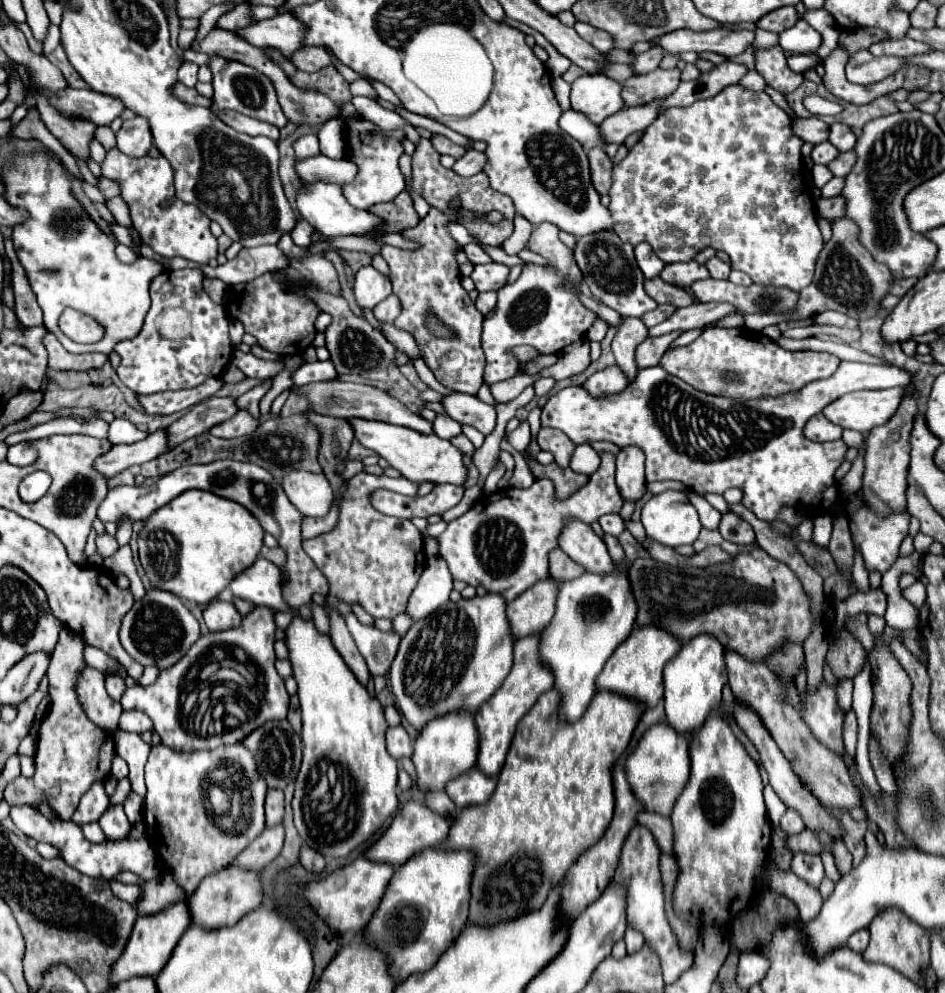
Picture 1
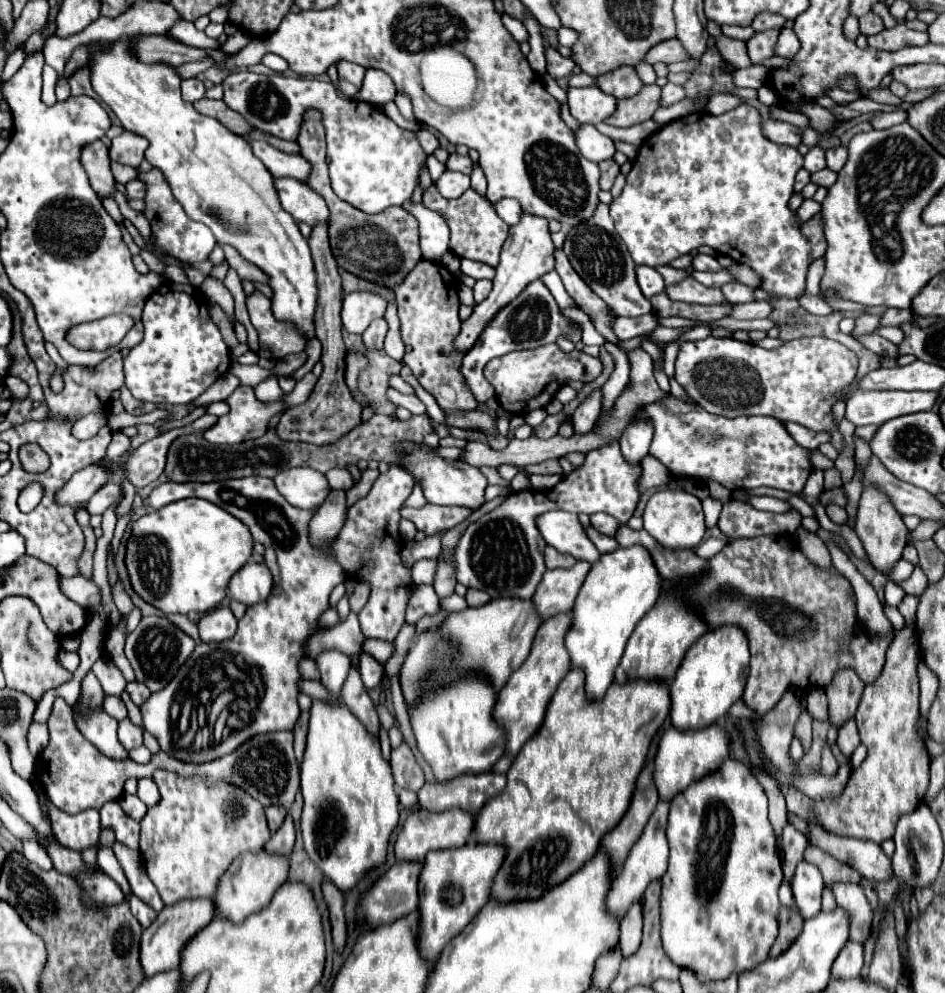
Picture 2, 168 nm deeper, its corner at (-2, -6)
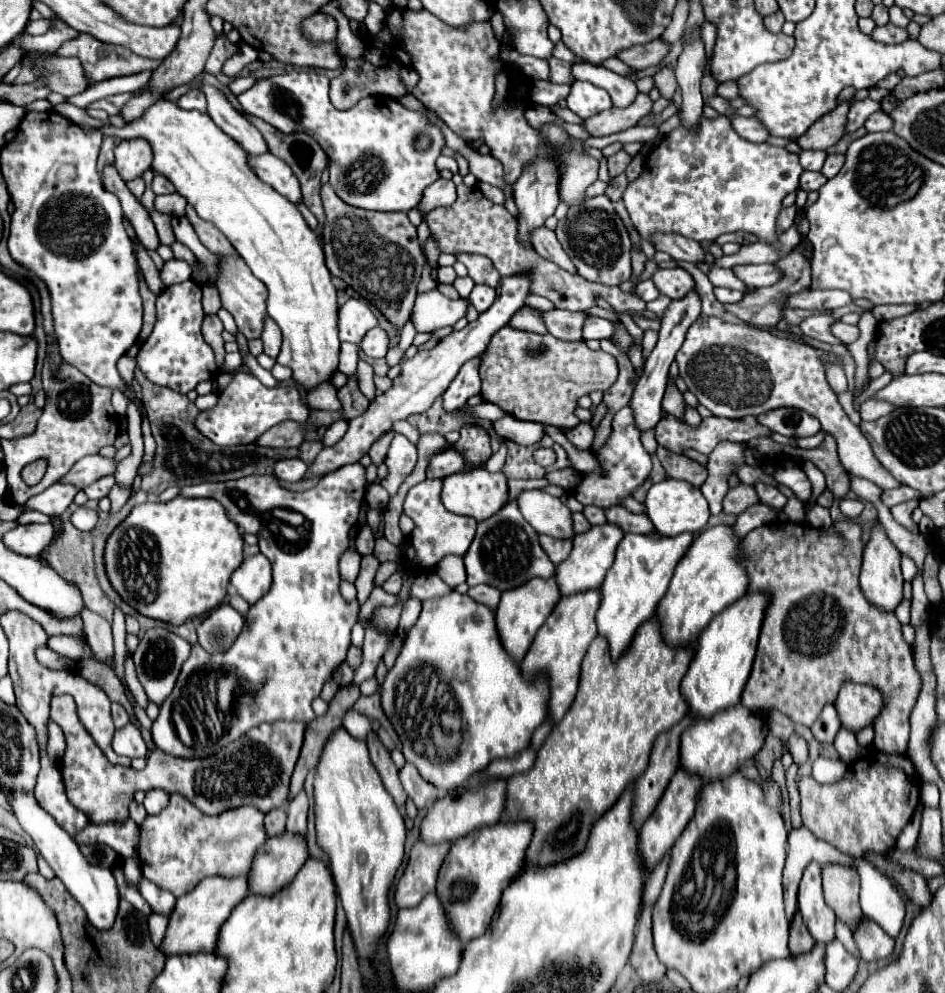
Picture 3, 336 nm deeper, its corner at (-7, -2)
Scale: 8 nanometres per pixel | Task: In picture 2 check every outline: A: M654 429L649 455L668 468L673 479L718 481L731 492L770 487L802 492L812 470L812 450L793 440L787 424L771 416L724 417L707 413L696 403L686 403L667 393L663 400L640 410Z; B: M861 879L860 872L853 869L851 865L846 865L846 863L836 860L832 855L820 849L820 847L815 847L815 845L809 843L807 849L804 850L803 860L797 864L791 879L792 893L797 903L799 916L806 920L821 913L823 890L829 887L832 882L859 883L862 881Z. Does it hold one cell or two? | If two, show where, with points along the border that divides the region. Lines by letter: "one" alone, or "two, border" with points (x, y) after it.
A: one
B: two, border (803, 860), (811, 862), (819, 870), (826, 886)

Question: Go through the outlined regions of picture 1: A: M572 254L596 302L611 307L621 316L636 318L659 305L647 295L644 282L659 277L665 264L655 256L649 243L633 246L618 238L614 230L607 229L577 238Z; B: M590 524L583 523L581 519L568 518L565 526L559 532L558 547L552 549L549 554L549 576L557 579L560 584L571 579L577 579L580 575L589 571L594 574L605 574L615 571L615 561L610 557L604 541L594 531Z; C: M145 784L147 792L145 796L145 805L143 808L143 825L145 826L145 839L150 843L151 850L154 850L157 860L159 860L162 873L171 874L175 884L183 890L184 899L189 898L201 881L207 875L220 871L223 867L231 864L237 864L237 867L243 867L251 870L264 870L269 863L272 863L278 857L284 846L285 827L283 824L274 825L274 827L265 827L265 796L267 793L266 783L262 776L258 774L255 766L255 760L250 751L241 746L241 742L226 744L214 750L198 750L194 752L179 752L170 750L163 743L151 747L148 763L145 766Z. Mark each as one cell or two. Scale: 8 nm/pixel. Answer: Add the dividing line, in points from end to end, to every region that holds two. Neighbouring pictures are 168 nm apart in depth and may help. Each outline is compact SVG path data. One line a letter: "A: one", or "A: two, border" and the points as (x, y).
A: two, border (635, 246), (633, 251), (634, 258), (645, 279)
B: two, border (557, 547), (561, 548), (585, 570)
C: two, border (265, 827), (233, 860), (233, 863)

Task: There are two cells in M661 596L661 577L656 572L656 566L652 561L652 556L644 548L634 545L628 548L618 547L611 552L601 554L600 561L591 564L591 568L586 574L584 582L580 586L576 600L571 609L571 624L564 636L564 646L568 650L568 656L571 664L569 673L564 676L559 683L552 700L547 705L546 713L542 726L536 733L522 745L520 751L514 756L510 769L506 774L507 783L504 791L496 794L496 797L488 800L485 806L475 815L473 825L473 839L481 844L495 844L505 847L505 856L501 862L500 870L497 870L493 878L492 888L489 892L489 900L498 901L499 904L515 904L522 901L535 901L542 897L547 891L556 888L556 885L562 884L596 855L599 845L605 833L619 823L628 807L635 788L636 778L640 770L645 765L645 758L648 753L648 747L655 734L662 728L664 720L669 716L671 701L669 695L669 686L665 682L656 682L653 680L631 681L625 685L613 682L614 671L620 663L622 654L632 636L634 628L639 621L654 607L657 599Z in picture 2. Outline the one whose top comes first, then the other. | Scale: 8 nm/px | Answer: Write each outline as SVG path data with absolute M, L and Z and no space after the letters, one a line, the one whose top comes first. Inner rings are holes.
M638 545L628 548L618 547L601 554L600 561L591 564L577 593L570 612L571 624L564 636L564 646L568 650L571 668L581 669L584 673L586 699L592 702L602 699L608 687L613 685L614 671L624 654L629 637L632 636L639 621L654 607L659 596L661 596L661 577L656 572L652 556Z
M570 668L569 673L564 676L559 683L552 700L547 705L546 713L542 726L536 733L522 745L520 751L514 756L510 769L506 774L507 783L504 791L496 794L496 797L488 800L485 806L475 815L473 825L473 839L481 844L495 844L505 847L505 856L501 862L500 870L497 870L493 878L492 888L489 892L489 900L498 901L499 904L515 904L522 901L535 901L542 897L547 891L556 888L556 885L562 884L596 855L599 845L605 833L619 823L628 807L635 788L636 778L640 770L645 765L645 758L648 753L648 747L655 734L662 728L664 720L669 716L671 701L669 695L669 686L665 682L656 682L653 680L631 681L625 685L613 682L604 694L604 697L594 702L585 697L585 676L581 669Z

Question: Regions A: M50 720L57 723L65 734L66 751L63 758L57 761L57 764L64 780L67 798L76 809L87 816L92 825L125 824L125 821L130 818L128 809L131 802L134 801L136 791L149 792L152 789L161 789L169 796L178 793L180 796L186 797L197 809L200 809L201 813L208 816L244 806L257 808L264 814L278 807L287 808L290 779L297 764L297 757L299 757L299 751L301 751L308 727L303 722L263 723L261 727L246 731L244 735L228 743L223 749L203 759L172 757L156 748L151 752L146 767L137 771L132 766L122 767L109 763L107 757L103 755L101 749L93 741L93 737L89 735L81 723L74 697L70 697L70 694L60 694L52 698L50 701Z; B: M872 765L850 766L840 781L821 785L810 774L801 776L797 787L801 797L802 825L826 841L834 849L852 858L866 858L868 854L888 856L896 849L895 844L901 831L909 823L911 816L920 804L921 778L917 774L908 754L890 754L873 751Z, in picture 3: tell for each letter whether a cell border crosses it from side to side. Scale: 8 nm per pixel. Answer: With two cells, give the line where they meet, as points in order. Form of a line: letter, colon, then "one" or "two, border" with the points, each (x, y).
A: one
B: one

